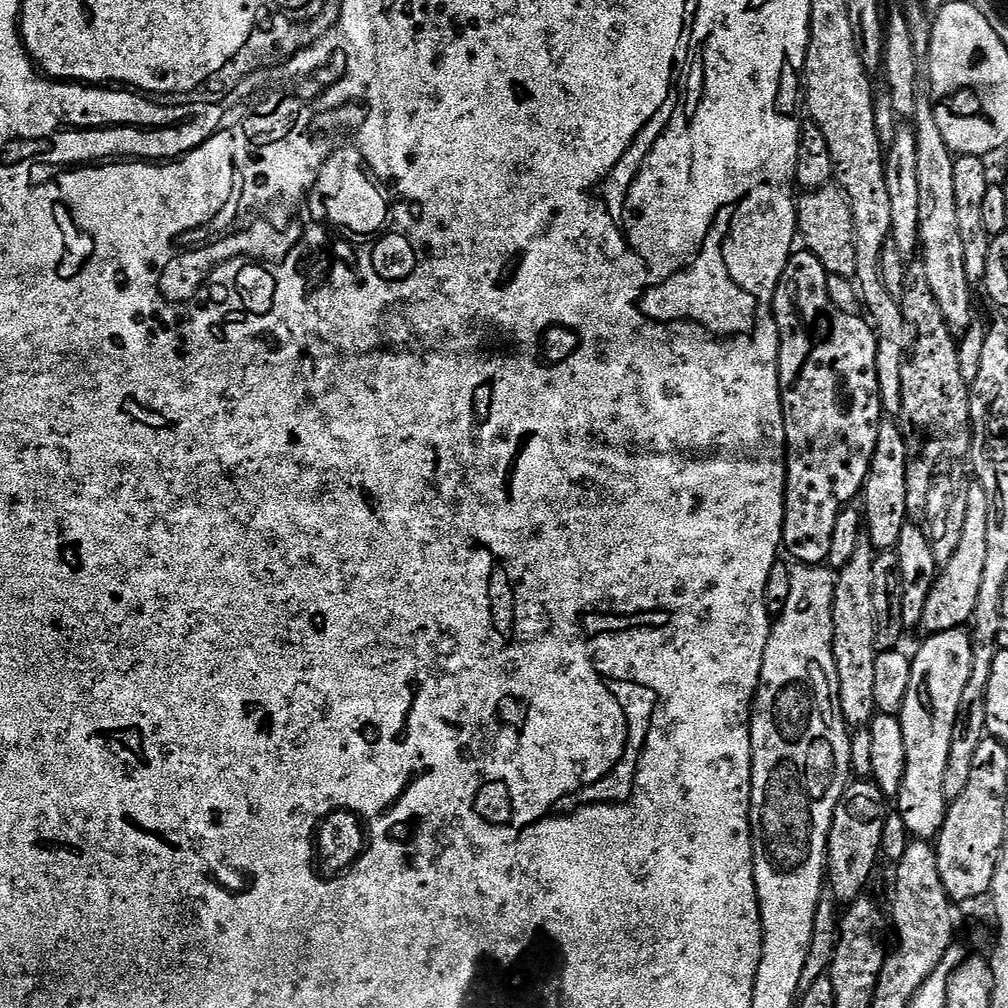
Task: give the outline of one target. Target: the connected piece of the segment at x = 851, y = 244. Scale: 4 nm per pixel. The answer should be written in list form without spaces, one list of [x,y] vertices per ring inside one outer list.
[[[825,186],[812,191],[805,191],[796,200],[796,230],[799,239],[804,239],[803,247],[818,262],[822,262],[829,276],[855,277],[856,274],[856,239],[852,211],[844,193],[836,186]]]

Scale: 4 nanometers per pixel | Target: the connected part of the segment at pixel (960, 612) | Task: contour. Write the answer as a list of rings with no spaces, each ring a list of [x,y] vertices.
[[[975,482],[969,483],[967,490],[968,509],[962,526],[962,538],[952,557],[939,569],[922,610],[919,627],[928,634],[967,625],[975,615],[978,594],[982,590],[982,570],[986,570],[986,490],[982,490],[982,486]]]

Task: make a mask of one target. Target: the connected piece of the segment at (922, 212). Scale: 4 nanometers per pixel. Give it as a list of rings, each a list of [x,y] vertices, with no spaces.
[[[928,102],[917,103],[914,131],[918,146],[919,251],[924,251],[924,277],[953,333],[963,334],[972,327],[972,304],[968,301],[970,281],[964,270],[962,242],[958,238],[958,216],[954,206],[954,154],[946,146]]]

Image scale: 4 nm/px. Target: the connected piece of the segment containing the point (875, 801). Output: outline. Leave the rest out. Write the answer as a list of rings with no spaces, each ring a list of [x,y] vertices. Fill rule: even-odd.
[[[864,780],[845,787],[828,831],[826,888],[832,891],[834,899],[843,902],[856,900],[865,891],[864,887],[872,876],[872,867],[876,864],[876,855],[880,852],[880,839],[884,836],[885,801],[876,785]]]

